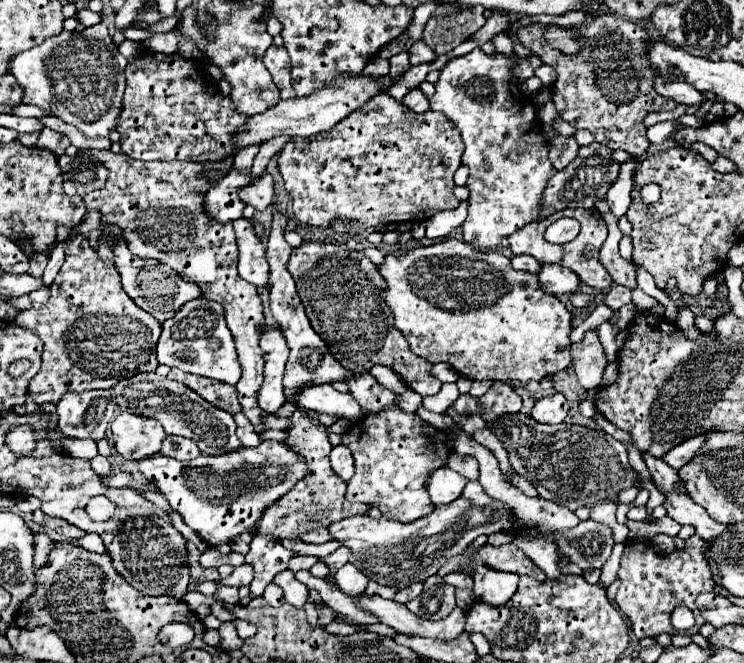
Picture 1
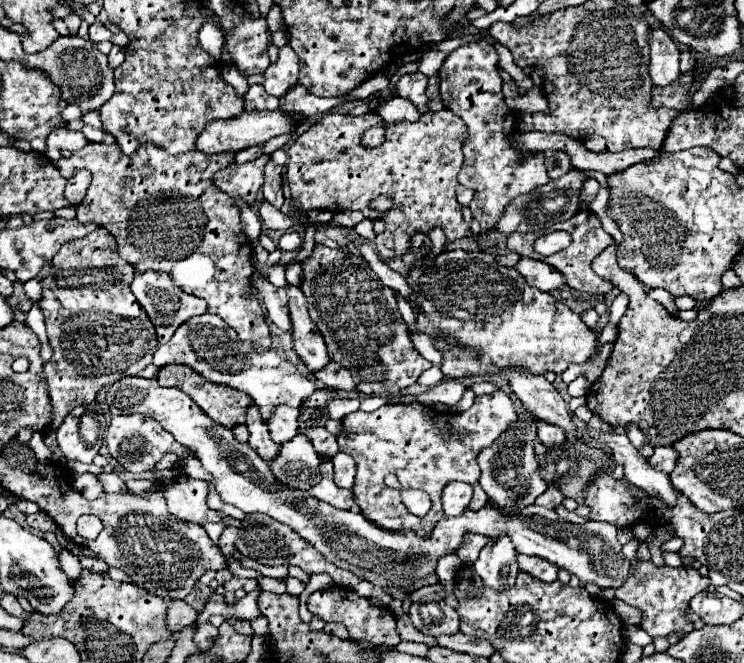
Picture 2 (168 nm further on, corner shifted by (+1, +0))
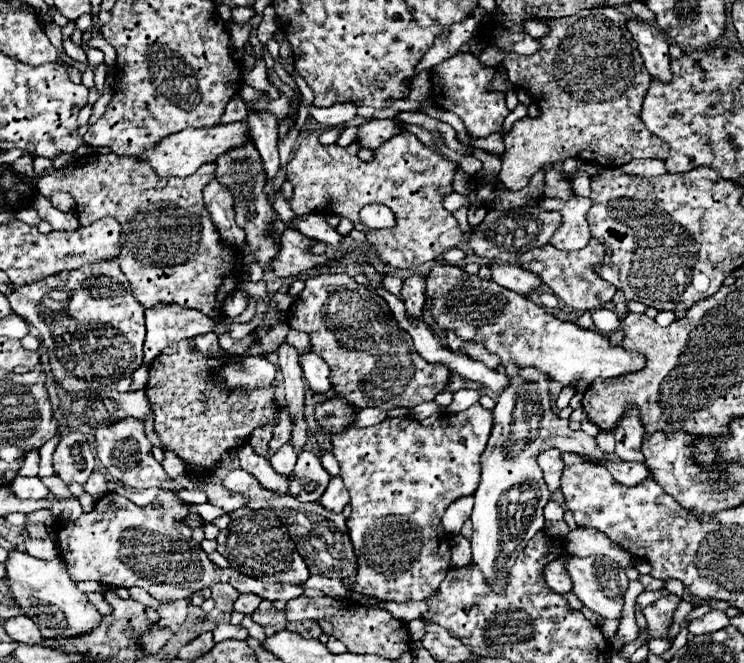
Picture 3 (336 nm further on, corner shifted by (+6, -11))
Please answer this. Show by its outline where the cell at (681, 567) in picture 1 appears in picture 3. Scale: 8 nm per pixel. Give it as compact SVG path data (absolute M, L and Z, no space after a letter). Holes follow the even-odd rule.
M677 594L661 596L655 604L647 606L643 610L643 616L647 618L647 630L651 632L651 638L669 638L669 628L673 624L673 612L677 610L681 598Z

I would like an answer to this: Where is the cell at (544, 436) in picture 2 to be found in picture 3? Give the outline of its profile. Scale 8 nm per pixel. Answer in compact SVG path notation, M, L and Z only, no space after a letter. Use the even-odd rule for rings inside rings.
M557 448L545 450L545 452L539 454L537 464L539 464L539 468L541 468L543 474L545 474L545 482L547 482L549 492L555 492L555 490L559 488L559 478L561 478L561 472L563 472L561 452L559 452Z

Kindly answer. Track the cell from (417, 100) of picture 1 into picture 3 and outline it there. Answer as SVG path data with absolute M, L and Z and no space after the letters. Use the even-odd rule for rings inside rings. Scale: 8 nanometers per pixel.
M395 118L393 120L369 120L361 126L361 130L357 134L357 140L359 140L359 146L375 150L383 142L387 142L393 136L403 134L403 132L405 132L405 128Z

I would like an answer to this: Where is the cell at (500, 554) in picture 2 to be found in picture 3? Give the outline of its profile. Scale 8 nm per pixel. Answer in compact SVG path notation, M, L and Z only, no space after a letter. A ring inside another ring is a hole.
M521 368L519 376L511 376L509 380L513 380L511 388L507 388L505 392L499 394L497 406L493 408L493 416L495 416L495 424L493 424L493 432L491 438L487 442L485 452L481 454L481 482L475 490L475 506L473 506L473 536L471 536L471 544L473 544L473 564L481 570L485 582L489 584L491 592L495 594L503 594L509 582L509 570L515 564L517 554L527 546L527 542L543 528L545 518L543 518L543 508L549 502L549 490L545 486L543 480L543 472L537 466L537 456L541 450L547 448L573 448L573 452L583 454L583 456L591 456L593 460L611 460L613 456L603 452L597 444L597 440L589 434L585 434L583 430L571 430L569 422L559 418L553 410L551 410L551 400L549 400L549 378L543 376L543 372L537 372L535 368ZM519 440L525 440L525 448L519 450L517 454L511 454L511 446L515 446Z

